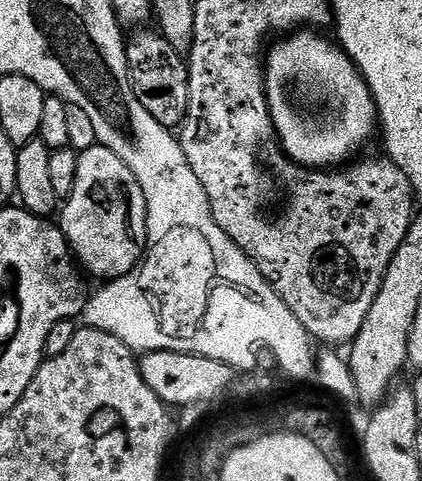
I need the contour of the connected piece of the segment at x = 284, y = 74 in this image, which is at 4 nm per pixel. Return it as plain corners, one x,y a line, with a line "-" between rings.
293,32
267,50
264,92
284,154
305,169
327,170
351,162
375,133
377,136
378,118
370,87
356,64
339,44
331,45
316,33

